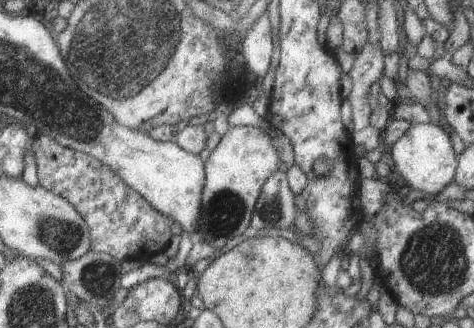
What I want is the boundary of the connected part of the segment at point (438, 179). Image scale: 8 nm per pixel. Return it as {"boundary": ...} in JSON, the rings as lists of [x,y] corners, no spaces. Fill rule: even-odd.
{"boundary":[[[412,123],[391,146],[391,158],[398,175],[415,191],[436,195],[453,181],[457,167],[457,154],[452,149],[445,130],[435,123]]]}

